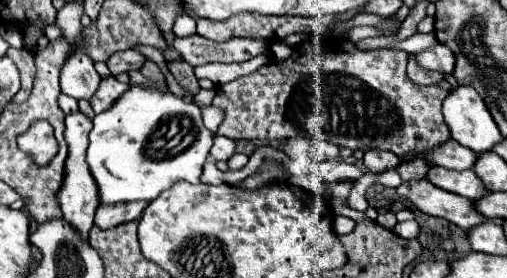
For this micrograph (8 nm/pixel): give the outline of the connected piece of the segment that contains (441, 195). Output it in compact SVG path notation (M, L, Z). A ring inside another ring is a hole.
M428 179L408 181L408 183L404 181L396 189L396 193L400 197L410 199L426 215L442 217L464 231L470 231L488 221L488 217L476 211L472 201L468 201L466 197L456 197L444 189L436 189Z

